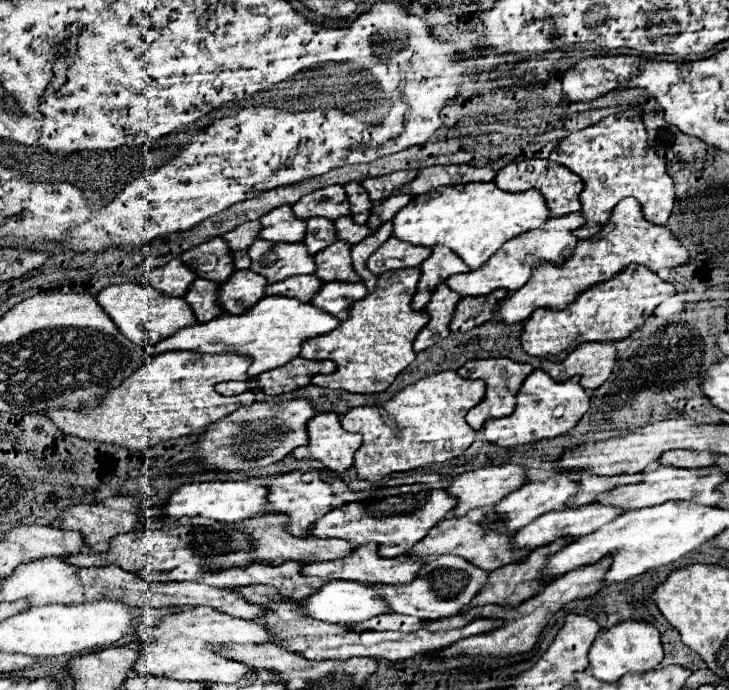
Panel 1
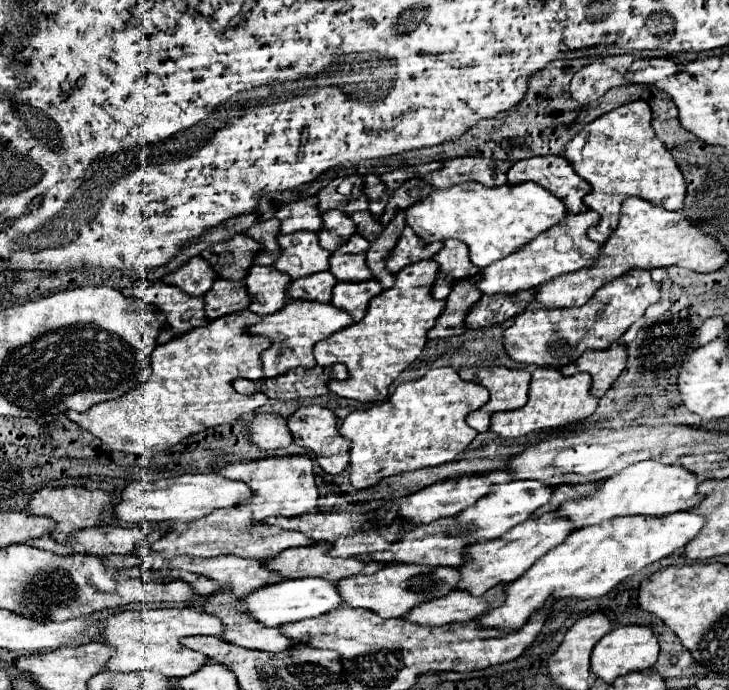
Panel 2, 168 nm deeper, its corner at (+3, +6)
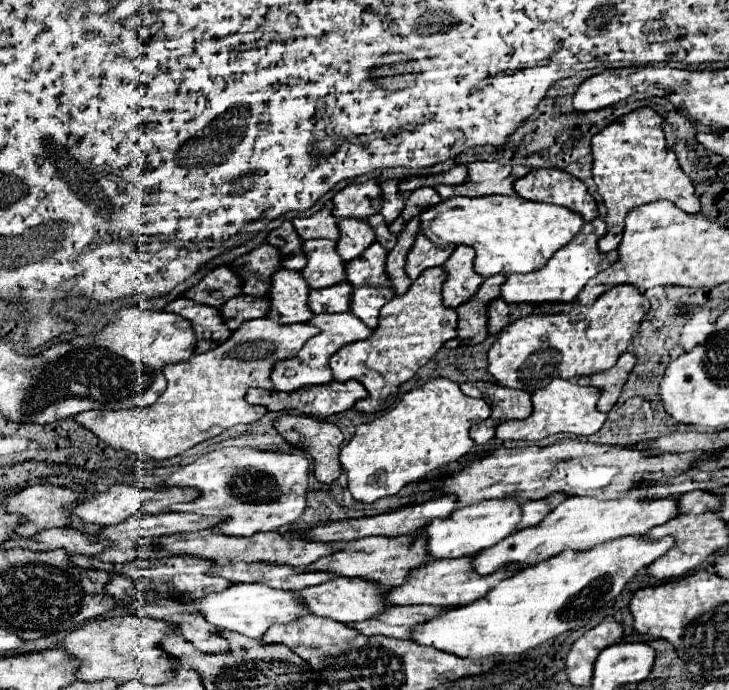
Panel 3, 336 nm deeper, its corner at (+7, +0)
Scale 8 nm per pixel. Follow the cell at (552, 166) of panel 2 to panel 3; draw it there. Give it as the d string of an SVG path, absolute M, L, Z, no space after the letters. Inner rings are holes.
M535 169L527 177L517 179L515 191L527 201L553 203L581 213L585 221L597 217L597 203L585 183L561 169Z

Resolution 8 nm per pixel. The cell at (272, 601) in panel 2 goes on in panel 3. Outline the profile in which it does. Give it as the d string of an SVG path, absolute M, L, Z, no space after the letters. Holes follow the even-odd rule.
M237 583L227 587L221 593L209 593L195 601L197 613L201 613L211 625L219 629L229 629L235 633L241 633L245 637L261 639L263 633L273 623L289 623L299 619L303 613L307 613L305 605L295 597L293 591L281 591L271 589L261 583Z

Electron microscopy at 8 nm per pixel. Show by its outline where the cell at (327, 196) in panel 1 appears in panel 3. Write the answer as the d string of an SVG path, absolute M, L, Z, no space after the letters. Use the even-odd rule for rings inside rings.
M371 179L365 183L353 183L347 185L343 191L339 191L333 199L333 215L337 219L343 217L357 217L367 219L381 211L381 187L379 181Z

